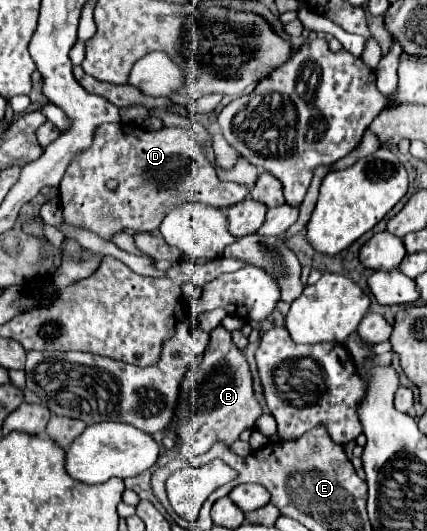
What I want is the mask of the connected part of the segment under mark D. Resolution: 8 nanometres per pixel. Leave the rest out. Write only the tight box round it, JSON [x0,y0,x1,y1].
[59,122,247,240]

